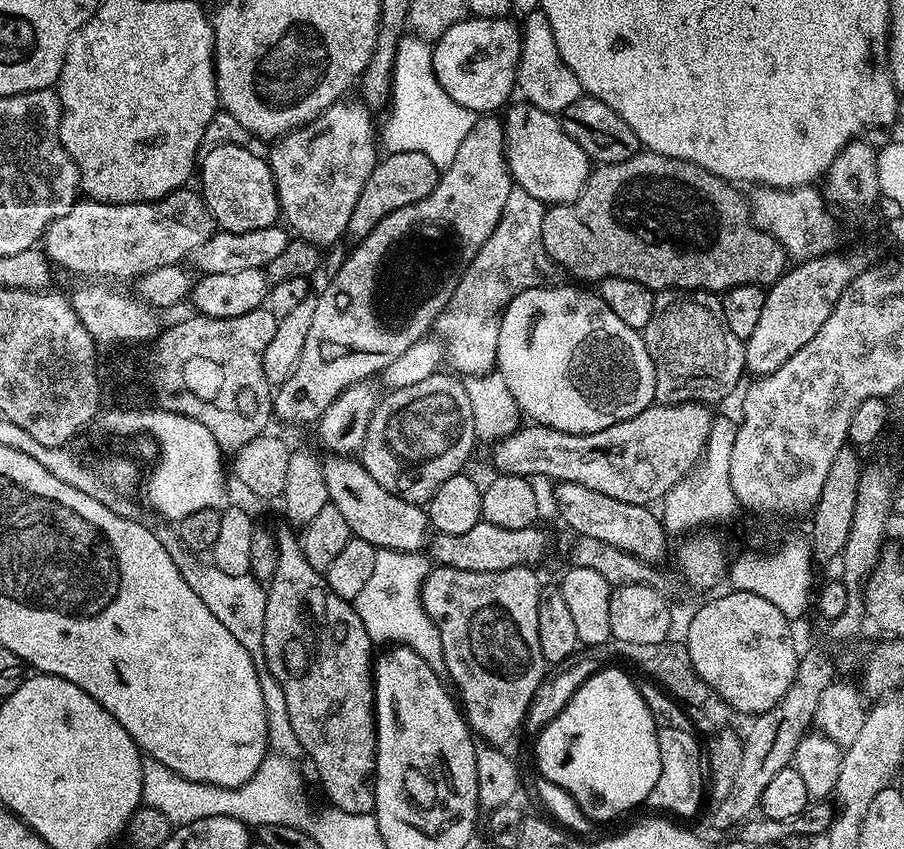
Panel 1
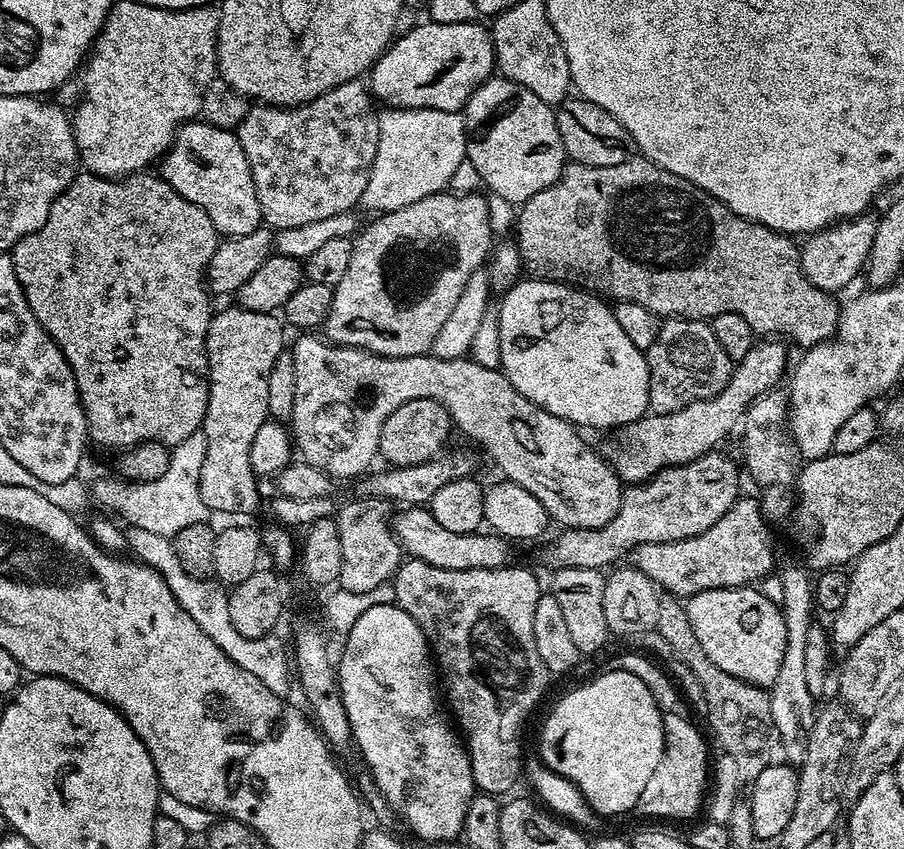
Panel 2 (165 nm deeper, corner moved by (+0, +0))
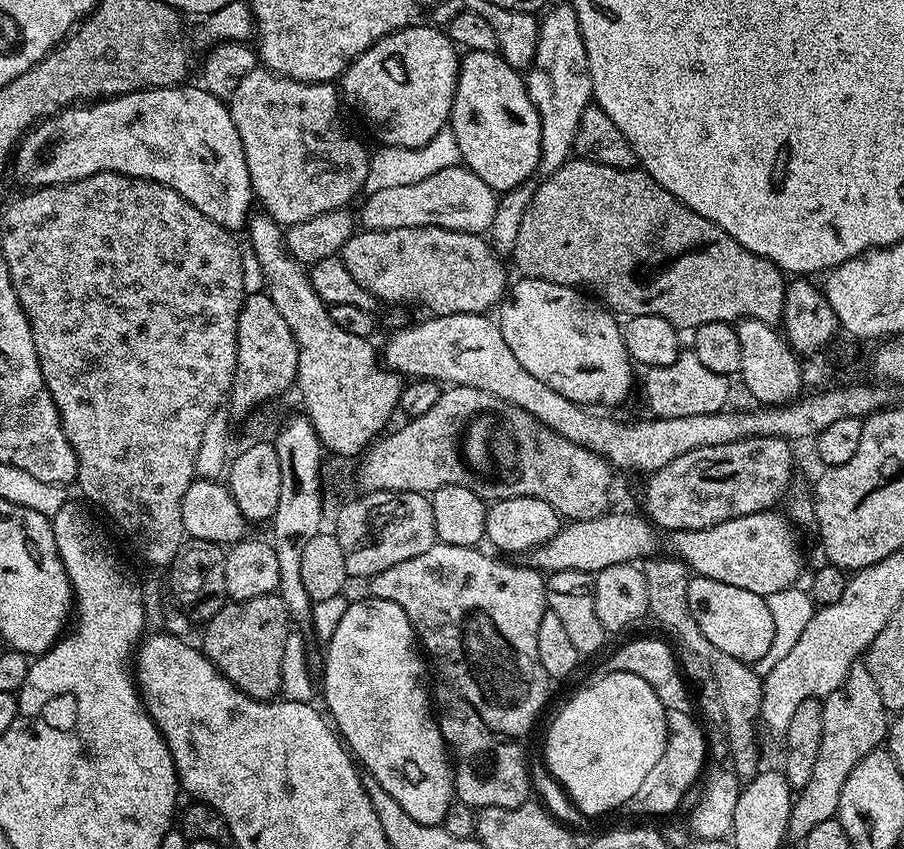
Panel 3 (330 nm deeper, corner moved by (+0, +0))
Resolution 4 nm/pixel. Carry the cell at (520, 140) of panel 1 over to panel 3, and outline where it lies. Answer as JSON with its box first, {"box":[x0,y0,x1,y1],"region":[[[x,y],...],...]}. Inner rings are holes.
{"box":[450,52,541,194],"region":[[[496,52],[463,53],[460,62],[460,77],[456,80],[456,93],[452,103],[450,127],[458,142],[463,167],[469,168],[486,186],[498,194],[509,192],[519,184],[529,183],[540,167],[541,126],[538,110],[528,93],[525,77],[510,67],[504,57]]]}

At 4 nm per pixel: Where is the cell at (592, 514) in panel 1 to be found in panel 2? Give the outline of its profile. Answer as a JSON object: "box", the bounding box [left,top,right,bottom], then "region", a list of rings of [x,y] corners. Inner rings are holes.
{"box":[290,334,622,529],"region":[[[316,334],[297,336],[300,337],[296,345],[290,348],[294,366],[294,410],[290,435],[302,459],[315,468],[321,468],[326,475],[333,478],[363,477],[373,467],[372,459],[377,459],[386,418],[390,418],[398,406],[406,406],[406,402],[433,400],[447,410],[457,429],[461,428],[474,443],[481,444],[492,455],[493,462],[504,471],[501,473],[507,479],[522,486],[522,490],[530,490],[530,494],[546,506],[549,521],[556,523],[557,520],[561,529],[600,528],[618,514],[622,481],[615,467],[609,461],[607,464],[580,437],[583,435],[576,425],[554,418],[554,414],[542,410],[542,406],[530,402],[530,398],[522,398],[500,368],[487,368],[463,356],[453,360],[443,360],[431,354],[390,358],[364,348],[347,348],[345,344],[325,342]]]}

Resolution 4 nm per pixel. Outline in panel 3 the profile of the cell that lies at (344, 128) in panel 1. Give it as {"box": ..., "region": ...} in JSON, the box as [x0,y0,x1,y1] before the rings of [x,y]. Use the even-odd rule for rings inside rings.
{"box":[226,66,370,226],"region":[[[258,66],[238,82],[238,90],[227,97],[226,103],[234,130],[238,130],[238,138],[242,138],[255,199],[277,224],[287,226],[306,222],[306,218],[318,218],[318,214],[348,208],[351,200],[364,192],[370,148],[344,125],[340,117],[342,96],[335,83],[307,84]]]}

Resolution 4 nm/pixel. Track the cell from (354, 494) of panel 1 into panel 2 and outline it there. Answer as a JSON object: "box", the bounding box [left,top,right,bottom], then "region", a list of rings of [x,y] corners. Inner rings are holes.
{"box":[390,506,510,570],"region":[[[408,506],[397,512],[400,513],[397,516],[395,513],[390,520],[392,532],[401,549],[413,560],[421,560],[442,570],[494,570],[509,563],[510,544],[503,536],[484,530],[454,534],[454,530],[439,525],[431,510],[424,506]]]}

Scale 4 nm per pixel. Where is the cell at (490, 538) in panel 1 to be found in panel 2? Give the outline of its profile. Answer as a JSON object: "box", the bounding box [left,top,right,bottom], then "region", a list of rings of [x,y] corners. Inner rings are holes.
{"box":[544,450,741,570],"region":[[[713,450],[705,456],[699,456],[685,464],[673,468],[664,468],[658,475],[642,484],[634,484],[623,489],[620,498],[618,514],[610,522],[600,528],[566,528],[563,529],[553,544],[544,548],[544,560],[549,564],[549,569],[557,568],[599,568],[608,570],[617,562],[625,559],[626,553],[640,544],[653,544],[654,542],[678,542],[686,538],[694,538],[702,534],[702,530],[710,530],[718,518],[722,518],[728,510],[734,507],[736,501],[741,499],[740,472],[736,464],[728,456],[723,456],[723,451]]]}

